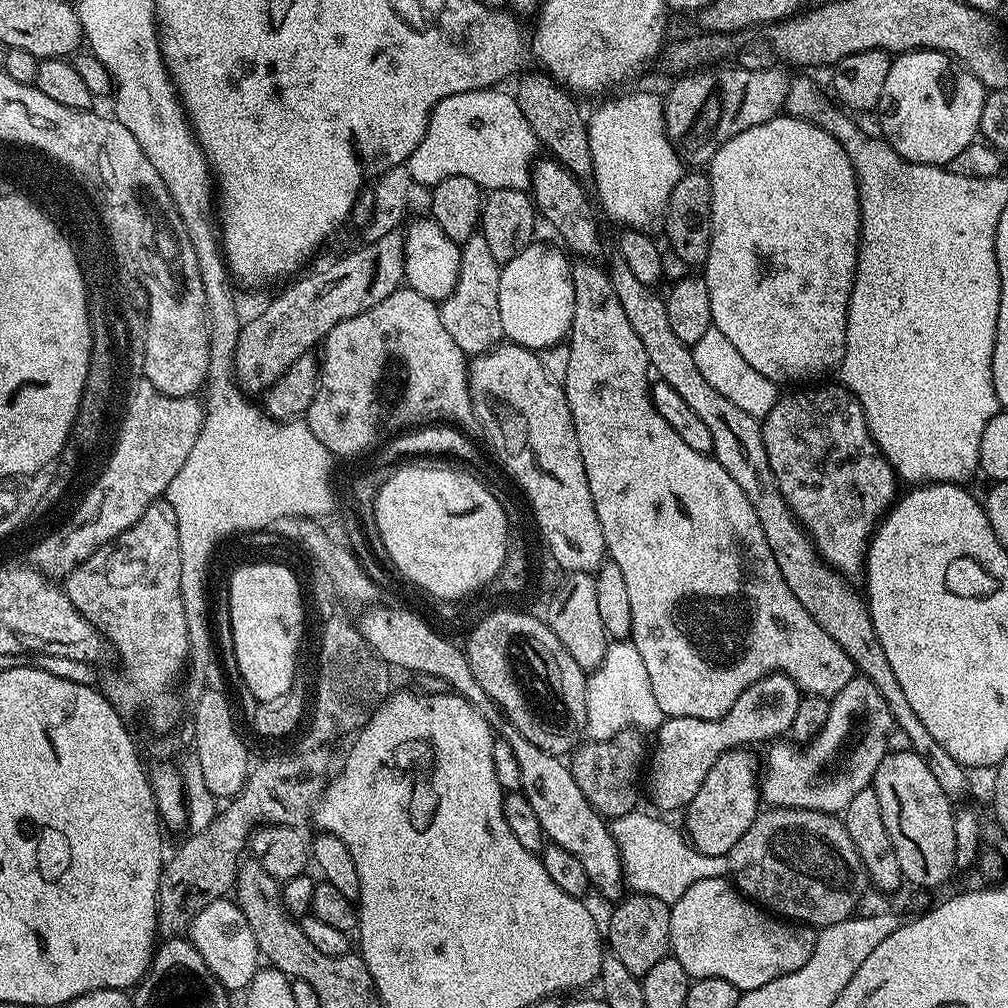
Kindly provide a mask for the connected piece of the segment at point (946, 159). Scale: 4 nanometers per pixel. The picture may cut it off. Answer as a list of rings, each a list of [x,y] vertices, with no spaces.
[[[929,48],[901,52],[893,59],[886,86],[882,86],[879,135],[911,164],[946,166],[977,139],[985,95],[984,83],[945,52]]]

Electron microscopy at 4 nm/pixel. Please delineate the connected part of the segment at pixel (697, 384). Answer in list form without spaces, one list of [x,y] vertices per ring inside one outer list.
[[[619,254],[613,255],[613,260],[606,264],[606,271],[610,282],[614,286],[614,294],[618,294],[618,302],[622,302],[622,310],[630,326],[634,326],[634,334],[646,349],[651,371],[656,372],[659,379],[666,386],[672,387],[682,397],[682,402],[706,422],[712,438],[711,455],[742,486],[746,498],[750,498],[750,506],[754,506],[754,514],[762,522],[762,534],[766,534],[766,542],[770,542],[770,550],[778,562],[778,570],[782,570],[782,578],[786,578],[786,586],[790,586],[790,594],[806,606],[806,614],[850,654],[857,673],[863,679],[874,682],[878,686],[878,694],[886,701],[886,710],[890,710],[892,723],[903,730],[910,738],[912,751],[926,762],[930,774],[938,781],[938,786],[949,798],[957,798],[968,788],[968,776],[964,765],[960,764],[942,745],[930,735],[930,730],[918,718],[918,714],[911,708],[902,685],[898,682],[890,661],[886,658],[886,650],[882,650],[882,642],[878,642],[878,634],[872,625],[872,615],[868,612],[865,597],[860,596],[852,589],[853,581],[843,572],[831,568],[820,556],[820,551],[812,545],[812,540],[804,528],[796,521],[796,515],[790,510],[782,490],[778,490],[778,482],[774,478],[774,470],[770,468],[770,458],[766,458],[766,442],[762,442],[761,421],[755,416],[746,414],[739,406],[734,406],[730,398],[725,398],[702,378],[698,371],[698,362],[694,362],[691,347],[682,342],[674,334],[670,326],[670,317],[666,314],[665,297],[656,293],[657,289],[651,284],[641,282],[631,272],[630,266]]]

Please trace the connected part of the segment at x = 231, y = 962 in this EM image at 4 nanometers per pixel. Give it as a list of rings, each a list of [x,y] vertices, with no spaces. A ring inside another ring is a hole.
[[[231,899],[210,902],[210,906],[206,906],[192,919],[186,936],[192,941],[198,954],[202,954],[202,962],[210,966],[214,978],[218,978],[223,988],[247,989],[261,967],[262,957],[254,942],[254,930],[250,930],[250,922],[246,922],[246,914],[242,914],[240,905]]]

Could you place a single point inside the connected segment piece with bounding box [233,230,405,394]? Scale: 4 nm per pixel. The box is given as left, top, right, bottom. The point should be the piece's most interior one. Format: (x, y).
(303, 315)

